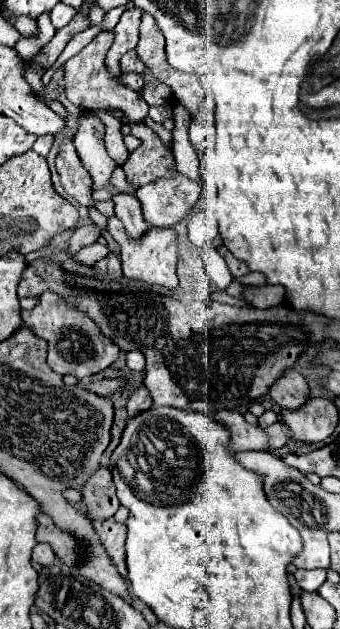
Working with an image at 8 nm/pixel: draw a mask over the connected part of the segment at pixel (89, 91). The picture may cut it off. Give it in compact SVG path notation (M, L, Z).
M113 30L97 34L79 54L65 62L65 94L81 110L123 110L127 124L143 122L147 118L147 104L141 100L141 94L121 84L119 78L109 76L105 68L107 50L113 44Z

